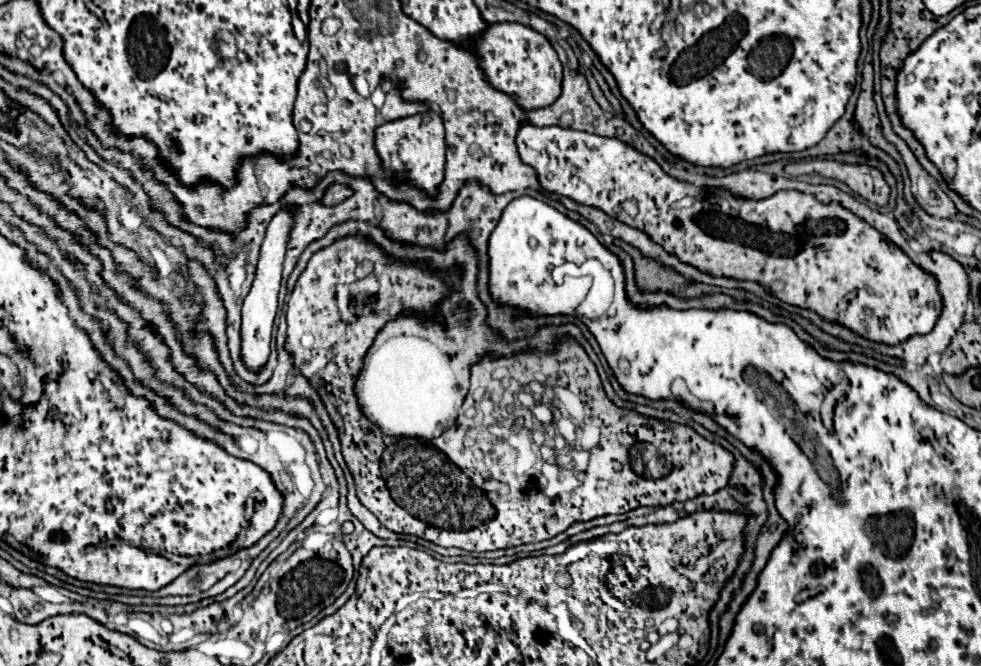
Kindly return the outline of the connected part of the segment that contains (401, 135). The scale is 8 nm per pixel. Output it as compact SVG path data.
M414 114L414 116L398 118L392 122L384 122L374 130L374 148L384 170L388 168L386 166L388 156L396 154L406 168L408 182L414 188L424 190L428 196L436 198L438 186L444 180L444 152L446 152L442 120L438 116L430 116L430 120L424 120L422 114Z

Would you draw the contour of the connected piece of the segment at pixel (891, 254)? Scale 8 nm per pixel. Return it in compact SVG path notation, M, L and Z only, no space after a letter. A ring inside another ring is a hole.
M520 126L518 134L516 134L516 146L518 146L518 152L520 152L520 160L536 170L540 186L544 190L548 190L552 194L560 194L560 196L572 198L578 204L586 204L586 206L594 206L594 208L604 210L608 216L614 216L620 222L624 222L624 224L628 224L632 228L642 230L644 234L650 236L652 242L660 244L668 254L678 256L680 262L690 264L690 266L698 268L700 272L706 272L710 276L726 276L726 278L734 278L734 280L752 280L752 282L758 282L760 286L766 288L766 292L770 292L778 300L782 300L782 302L786 302L790 306L800 306L800 308L814 310L820 318L824 318L828 322L834 322L834 324L840 324L844 328L850 328L852 332L856 332L858 336L862 336L866 340L882 342L882 344L888 344L888 346L896 346L896 344L908 340L914 334L928 334L934 328L934 324L936 324L936 320L940 316L942 302L940 302L938 284L936 284L934 276L924 274L914 262L910 262L910 258L898 246L894 246L892 242L888 242L884 236L880 236L878 230L874 230L864 220L860 220L858 216L854 216L850 210L842 208L836 202L822 204L814 196L802 194L802 192L796 192L796 190L782 190L782 192L776 192L774 196L770 196L766 200L744 200L744 198L732 196L726 190L706 190L704 192L698 186L692 186L688 182L680 182L680 180L668 176L650 156L636 152L632 146L624 144L618 138L602 138L602 136L596 136L596 134L586 134L586 132L572 130L572 128L566 130L566 128Z

